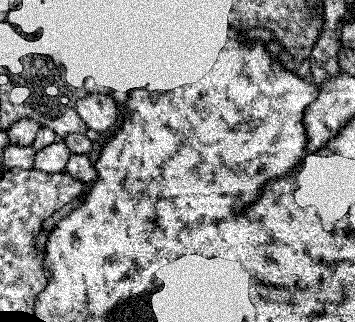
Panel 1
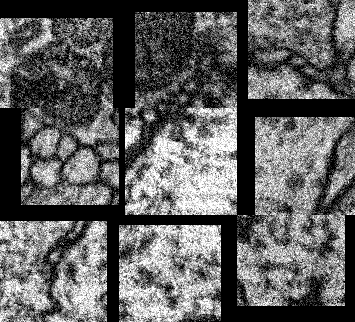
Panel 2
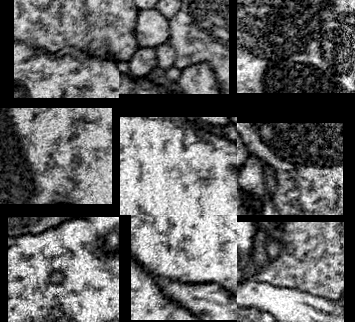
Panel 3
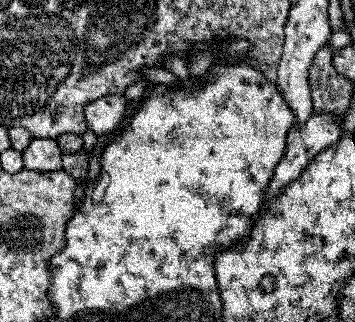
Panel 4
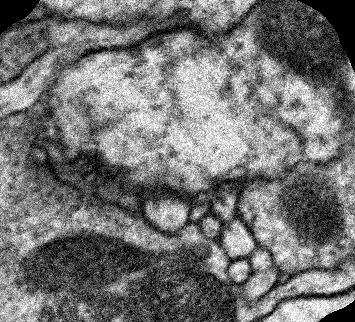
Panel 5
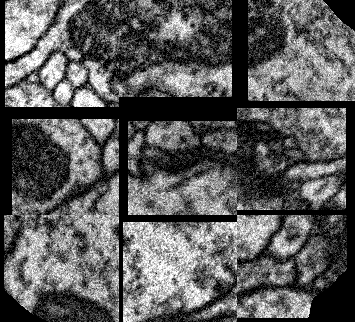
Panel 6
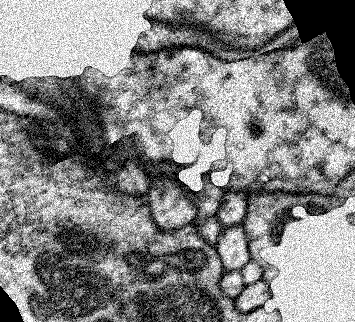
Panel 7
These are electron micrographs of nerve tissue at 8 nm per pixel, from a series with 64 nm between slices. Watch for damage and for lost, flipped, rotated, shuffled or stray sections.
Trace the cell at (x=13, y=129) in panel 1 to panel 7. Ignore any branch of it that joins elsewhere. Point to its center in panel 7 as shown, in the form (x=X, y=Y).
(x=255, y=294)

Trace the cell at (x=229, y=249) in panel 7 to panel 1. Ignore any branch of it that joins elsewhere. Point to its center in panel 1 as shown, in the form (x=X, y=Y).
(x=54, y=159)

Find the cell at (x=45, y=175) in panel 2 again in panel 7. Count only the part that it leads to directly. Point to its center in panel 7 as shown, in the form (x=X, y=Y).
(x=252, y=270)

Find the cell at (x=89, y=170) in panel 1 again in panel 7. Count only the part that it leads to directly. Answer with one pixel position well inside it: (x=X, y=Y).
(x=233, y=208)

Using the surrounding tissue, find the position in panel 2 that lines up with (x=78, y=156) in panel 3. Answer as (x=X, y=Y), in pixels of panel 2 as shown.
(x=174, y=276)

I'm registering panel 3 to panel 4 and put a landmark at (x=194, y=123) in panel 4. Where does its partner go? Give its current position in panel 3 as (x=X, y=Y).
(x=201, y=197)

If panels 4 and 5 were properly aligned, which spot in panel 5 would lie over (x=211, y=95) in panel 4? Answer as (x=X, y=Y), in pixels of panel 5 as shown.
(x=88, y=144)

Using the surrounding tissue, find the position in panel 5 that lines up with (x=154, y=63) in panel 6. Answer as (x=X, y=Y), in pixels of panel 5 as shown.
(x=155, y=253)

